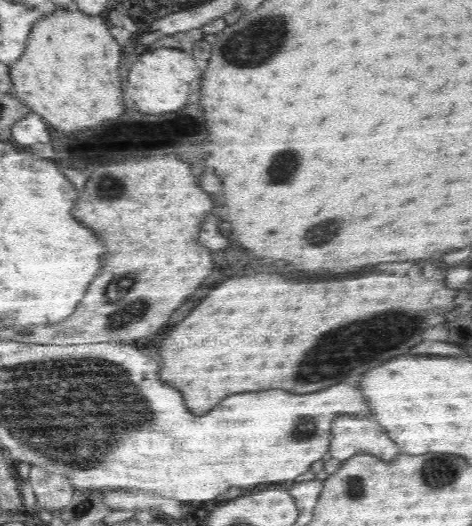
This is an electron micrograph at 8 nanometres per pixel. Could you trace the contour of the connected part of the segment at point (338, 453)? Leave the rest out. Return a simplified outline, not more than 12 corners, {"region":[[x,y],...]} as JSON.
{"region":[[337,415],[331,457],[391,461],[401,449],[375,419]]}

